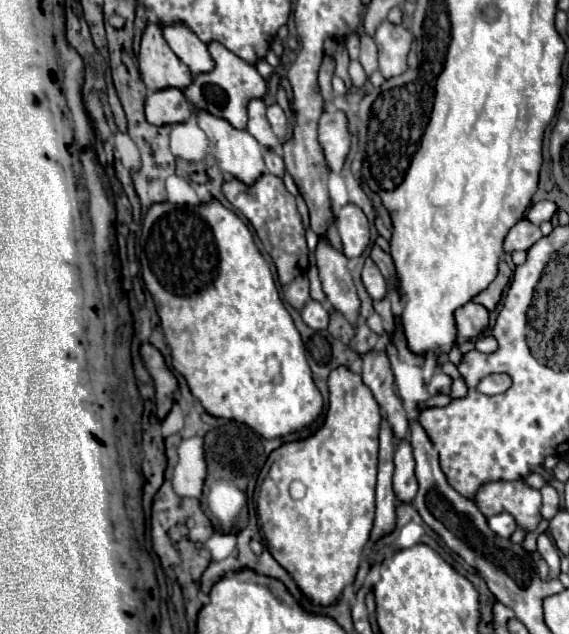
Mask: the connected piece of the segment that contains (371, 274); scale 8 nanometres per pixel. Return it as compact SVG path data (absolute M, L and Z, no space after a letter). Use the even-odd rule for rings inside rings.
M368 257L366 263L364 263L364 271L362 271L362 283L366 287L366 291L370 293L370 297L374 301L380 301L386 297L388 293L388 287L386 287L386 281L384 277L380 275L380 269L372 263L372 259Z

